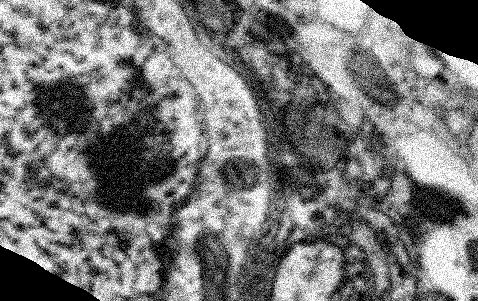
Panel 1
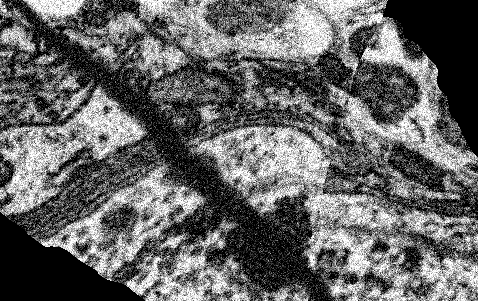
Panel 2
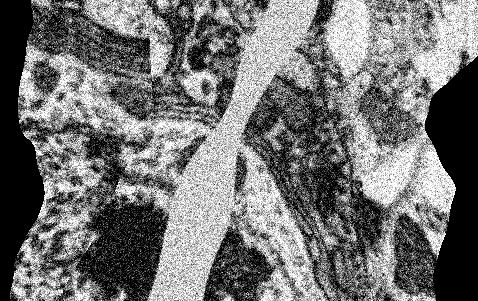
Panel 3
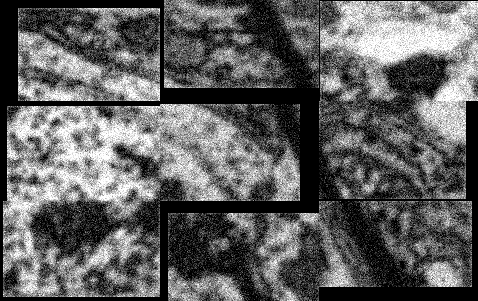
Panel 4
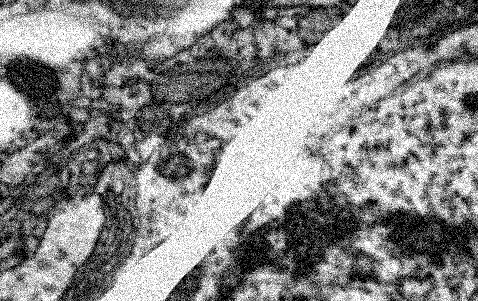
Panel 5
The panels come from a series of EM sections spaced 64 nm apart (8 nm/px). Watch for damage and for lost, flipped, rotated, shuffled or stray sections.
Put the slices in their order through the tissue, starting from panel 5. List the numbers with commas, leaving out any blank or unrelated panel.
5, 4, 1, 2, 3

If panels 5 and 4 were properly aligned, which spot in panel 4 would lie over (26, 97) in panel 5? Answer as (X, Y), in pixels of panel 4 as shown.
(434, 93)

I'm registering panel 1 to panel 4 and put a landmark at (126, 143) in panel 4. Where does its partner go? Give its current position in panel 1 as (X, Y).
(136, 57)

